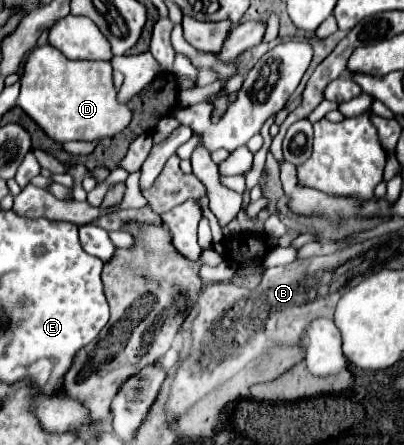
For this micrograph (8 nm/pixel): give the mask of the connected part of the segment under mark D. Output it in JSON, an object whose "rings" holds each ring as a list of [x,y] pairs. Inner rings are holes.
{"rings":[[[50,45],[34,47],[26,57],[20,85],[20,97],[16,101],[18,107],[22,107],[22,111],[58,143],[112,137],[132,119],[130,109],[116,101],[112,67],[106,65],[106,61],[72,61]]]}

